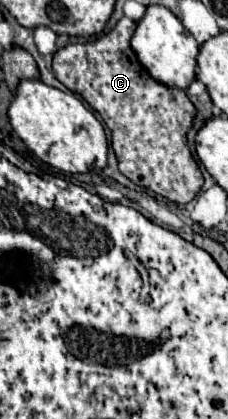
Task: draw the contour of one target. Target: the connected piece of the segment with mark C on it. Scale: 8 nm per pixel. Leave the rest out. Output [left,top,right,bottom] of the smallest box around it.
[52,17,204,203]

